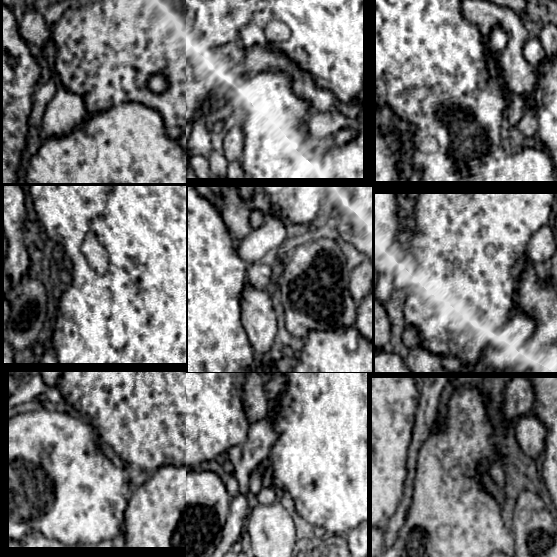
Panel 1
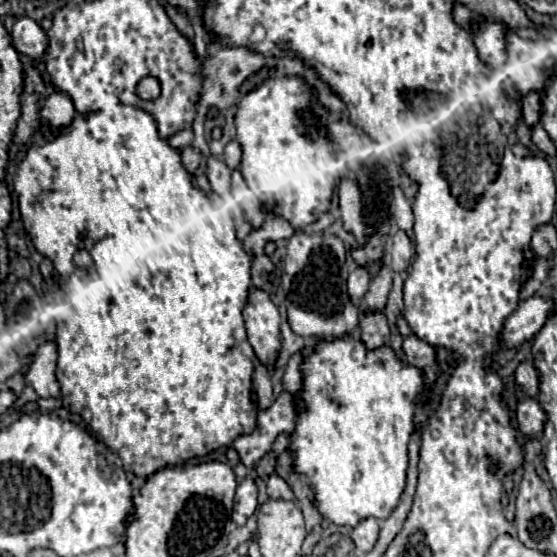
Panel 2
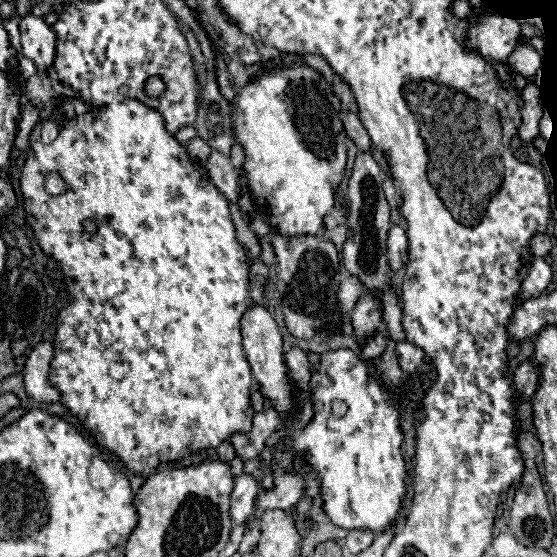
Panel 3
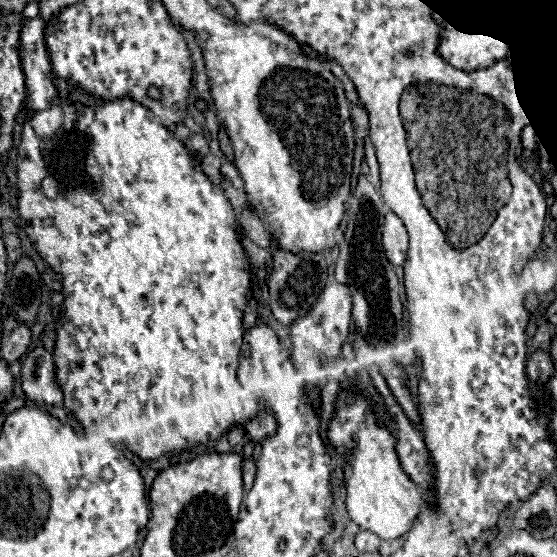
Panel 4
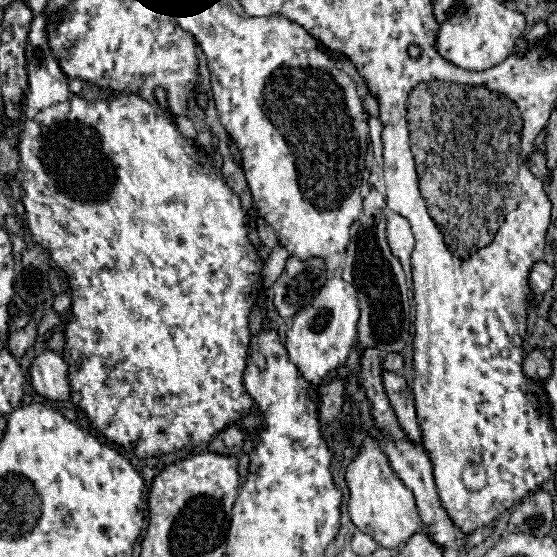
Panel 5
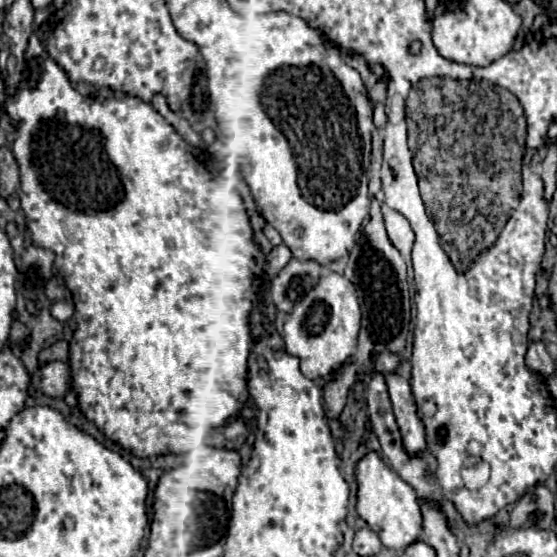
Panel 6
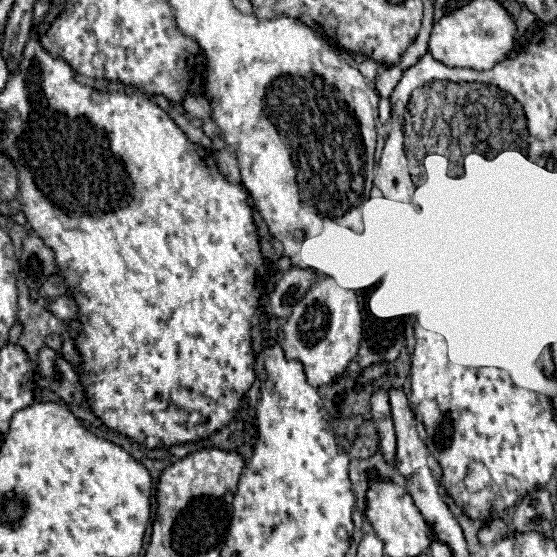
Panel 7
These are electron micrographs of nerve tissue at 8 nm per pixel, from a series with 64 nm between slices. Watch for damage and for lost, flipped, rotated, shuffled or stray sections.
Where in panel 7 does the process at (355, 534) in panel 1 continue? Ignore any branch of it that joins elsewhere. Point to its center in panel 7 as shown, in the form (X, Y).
(370, 553)

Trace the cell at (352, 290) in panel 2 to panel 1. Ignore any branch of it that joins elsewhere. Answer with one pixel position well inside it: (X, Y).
(361, 281)

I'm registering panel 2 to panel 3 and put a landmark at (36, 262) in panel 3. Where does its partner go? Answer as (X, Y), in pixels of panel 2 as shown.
(31, 265)

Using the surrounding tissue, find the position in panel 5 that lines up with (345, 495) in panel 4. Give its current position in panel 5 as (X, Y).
(339, 497)

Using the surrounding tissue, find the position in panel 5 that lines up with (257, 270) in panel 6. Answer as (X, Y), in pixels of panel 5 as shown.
(257, 274)

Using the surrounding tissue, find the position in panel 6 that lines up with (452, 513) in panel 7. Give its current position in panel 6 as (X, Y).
(452, 509)

